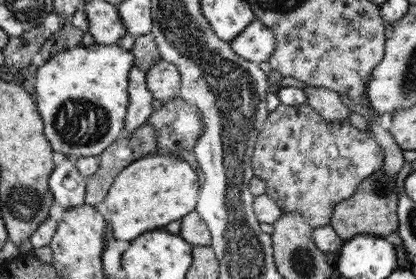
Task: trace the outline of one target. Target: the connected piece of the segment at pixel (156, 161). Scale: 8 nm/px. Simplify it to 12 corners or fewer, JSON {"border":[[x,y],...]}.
{"border":[[156,154],[115,176],[104,199],[115,240],[196,209],[199,179]]}

